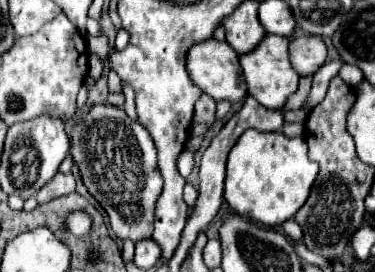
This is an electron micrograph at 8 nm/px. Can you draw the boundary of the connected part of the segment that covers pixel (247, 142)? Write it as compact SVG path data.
M248 129L228 155L224 199L234 213L252 219L266 227L276 227L296 215L308 199L316 179L318 165L308 157L308 147L302 137L286 137L280 131L264 133Z

